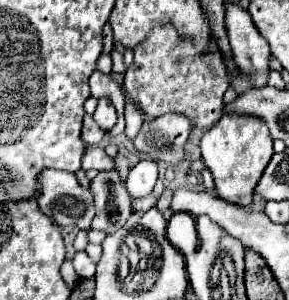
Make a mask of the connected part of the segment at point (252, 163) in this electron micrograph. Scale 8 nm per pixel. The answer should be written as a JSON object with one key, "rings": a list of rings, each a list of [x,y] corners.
{"rings":[[[225,113],[201,139],[201,157],[213,173],[217,195],[229,203],[249,205],[263,169],[273,157],[273,139],[263,119],[255,115]]]}

